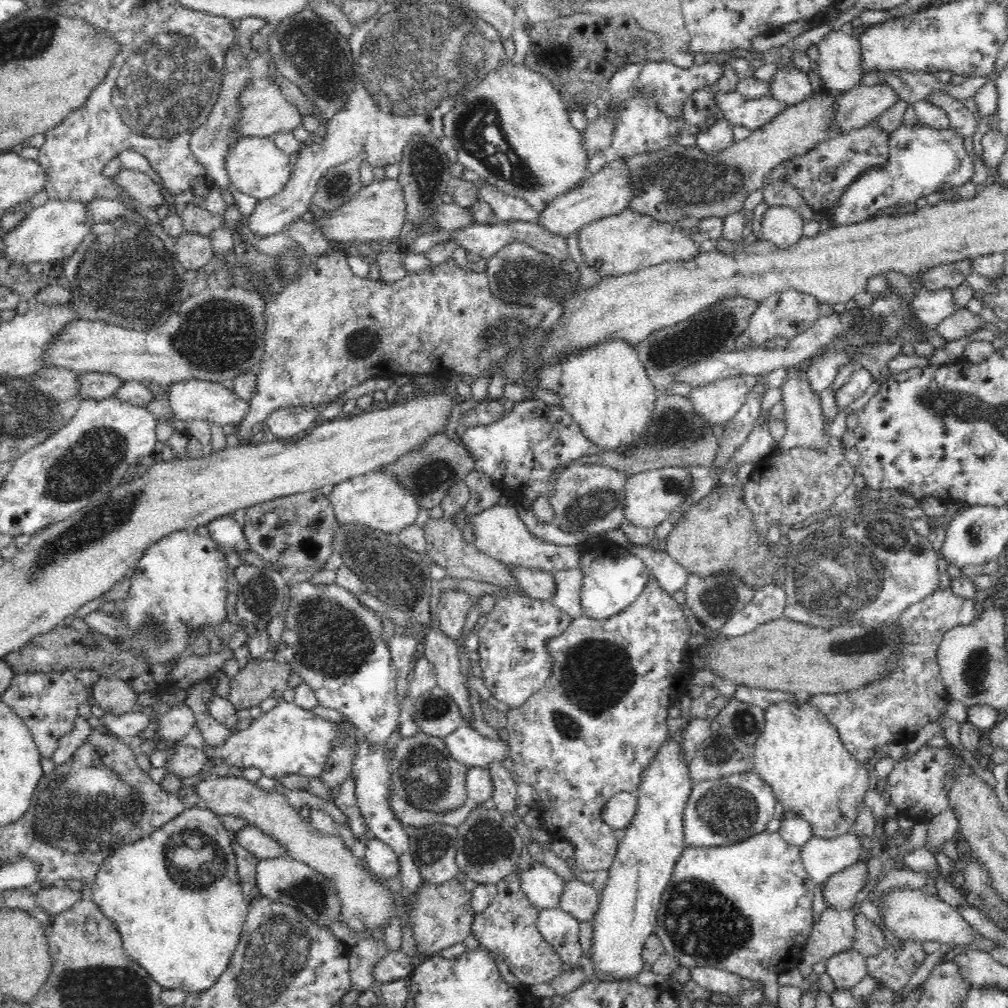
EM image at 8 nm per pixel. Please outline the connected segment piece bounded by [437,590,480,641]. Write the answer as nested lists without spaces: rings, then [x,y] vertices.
[[[446,590],[446,592],[442,592],[440,601],[437,604],[440,629],[444,630],[444,633],[455,641],[458,640],[465,626],[470,608],[474,604],[478,604],[478,600],[480,598],[474,598],[474,596],[466,594],[466,592],[460,592],[460,590]]]

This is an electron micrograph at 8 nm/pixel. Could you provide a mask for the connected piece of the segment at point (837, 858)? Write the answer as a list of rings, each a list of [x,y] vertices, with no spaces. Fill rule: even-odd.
[[[847,833],[830,839],[812,837],[802,847],[802,857],[807,873],[820,885],[832,874],[860,862],[866,850],[868,847],[863,846],[860,838]]]

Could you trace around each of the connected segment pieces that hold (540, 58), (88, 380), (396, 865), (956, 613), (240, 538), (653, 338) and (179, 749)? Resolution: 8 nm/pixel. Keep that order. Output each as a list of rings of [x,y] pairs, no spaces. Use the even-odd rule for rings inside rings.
[[[576,12],[566,16],[549,17],[546,21],[531,25],[529,37],[531,45],[525,54],[526,68],[531,72],[542,74],[558,90],[570,111],[582,111],[582,107],[586,104],[594,103],[601,96],[608,96],[610,80],[620,68],[636,64],[638,61],[643,62],[642,54],[645,52],[642,46],[646,42],[648,42],[648,58],[652,58],[654,48],[658,48],[658,44],[662,46],[658,34],[643,28],[634,17],[624,14],[606,16],[594,12]]]
[[[85,372],[79,376],[81,389],[79,399],[102,400],[112,397],[124,384],[119,376],[102,372]]]
[[[376,838],[368,841],[363,859],[367,861],[372,874],[380,879],[400,879],[401,866],[399,856],[387,844]]]
[[[952,588],[936,590],[931,596],[913,604],[898,622],[903,626],[903,658],[898,667],[880,684],[872,684],[859,691],[842,696],[805,696],[815,704],[827,719],[839,728],[844,746],[860,762],[873,762],[880,747],[885,744],[908,744],[926,724],[939,722],[940,717],[948,717],[946,706],[951,699],[944,685],[937,663],[937,652],[943,633],[959,625],[970,625],[978,618],[979,607],[973,599],[958,596]]]
[[[239,515],[221,516],[219,519],[212,520],[210,524],[207,524],[207,529],[209,530],[209,536],[227,550],[236,549],[239,554],[252,550]]]
[[[739,293],[736,296],[724,296],[677,326],[662,328],[643,340],[636,348],[637,356],[658,391],[667,392],[672,387],[674,374],[680,368],[712,354],[736,351],[736,338],[749,327],[751,316],[759,304],[760,301],[740,296]]]
[[[177,744],[174,747],[174,752],[168,756],[168,762],[164,769],[172,772],[174,776],[184,779],[198,775],[206,763],[208,763],[208,758],[200,748],[193,745]]]

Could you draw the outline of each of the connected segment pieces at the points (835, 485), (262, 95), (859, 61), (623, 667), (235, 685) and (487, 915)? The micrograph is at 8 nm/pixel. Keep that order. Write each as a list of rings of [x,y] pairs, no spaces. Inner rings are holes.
[[[829,437],[828,446],[824,448],[808,448],[807,446],[778,448],[754,464],[749,481],[744,485],[744,498],[755,517],[755,525],[760,528],[760,531],[767,533],[775,521],[779,523],[779,526],[791,526],[806,520],[808,516],[829,510],[834,501],[852,484],[854,472],[852,463],[844,459],[844,448],[842,448],[842,441],[838,438]]]
[[[258,75],[254,78],[252,84],[244,90],[240,103],[244,108],[244,116],[239,121],[241,123],[238,130],[244,137],[268,138],[278,133],[293,132],[304,123],[304,116],[299,112],[298,106],[288,101],[283,86],[276,83],[274,76]]]
[[[846,30],[829,32],[828,36],[817,44],[817,48],[819,49],[819,59],[815,69],[819,72],[820,78],[822,77],[824,92],[841,95],[861,86],[860,82],[864,80],[866,70],[858,38]]]
[[[650,576],[645,590],[636,598],[636,600],[628,606],[620,615],[612,616],[608,620],[592,620],[583,615],[574,619],[570,628],[562,635],[552,639],[549,643],[549,651],[553,660],[553,667],[548,681],[544,684],[544,688],[540,692],[536,692],[529,700],[518,707],[511,707],[507,713],[506,730],[509,732],[507,743],[511,748],[511,759],[513,766],[518,774],[520,781],[526,782],[536,790],[538,801],[535,809],[539,812],[540,828],[548,833],[553,841],[568,841],[575,846],[575,859],[572,867],[577,872],[594,870],[608,871],[613,865],[617,848],[619,847],[618,839],[614,837],[611,827],[608,827],[602,816],[602,808],[607,800],[612,798],[618,792],[636,793],[643,778],[643,772],[651,766],[651,762],[658,756],[660,747],[668,738],[668,726],[666,726],[666,718],[668,717],[668,708],[678,705],[678,700],[682,696],[688,696],[688,686],[692,685],[692,674],[684,674],[688,672],[687,660],[682,656],[686,654],[686,644],[690,640],[690,626],[688,626],[688,618],[681,610],[678,602],[672,596],[665,592],[656,577]]]
[[[273,655],[262,659],[254,658],[253,662],[249,662],[247,667],[230,679],[229,692],[224,699],[230,702],[235,710],[258,705],[266,707],[270,703],[277,703],[282,700],[282,694],[287,690],[288,676],[292,672],[290,664]]]
[[[514,872],[497,883],[497,897],[486,911],[475,915],[471,926],[472,935],[480,946],[490,948],[492,952],[503,957],[510,972],[524,986],[548,984],[560,974],[564,964],[554,947],[544,941],[538,930],[538,912],[528,897],[524,896]]]

